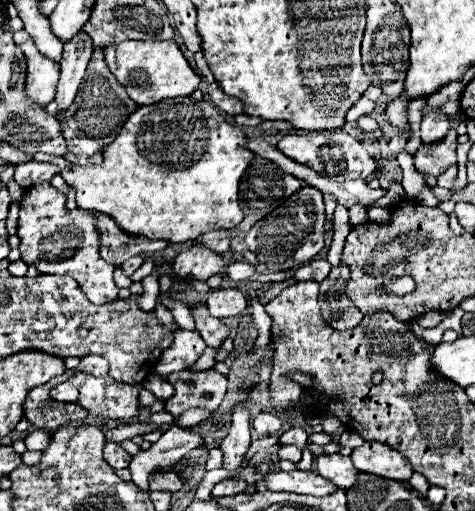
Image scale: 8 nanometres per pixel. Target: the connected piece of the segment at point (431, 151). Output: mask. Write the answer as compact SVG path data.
M449 130L449 134L433 144L421 144L415 152L415 168L423 174L439 176L449 166L457 166L457 134Z

